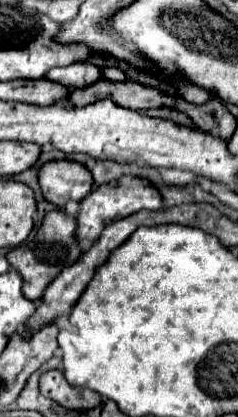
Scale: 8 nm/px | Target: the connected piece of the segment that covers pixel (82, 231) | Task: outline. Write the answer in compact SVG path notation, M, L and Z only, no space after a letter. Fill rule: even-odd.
M125 175L117 181L95 187L87 197L83 197L79 201L75 237L77 237L77 243L79 243L81 251L85 251L91 243L95 243L95 239L99 239L99 233L103 231L103 225L109 225L111 221L117 221L119 217L127 217L127 215L133 215L133 213L143 211L143 209L149 209L149 211L161 209L161 195L147 179Z

